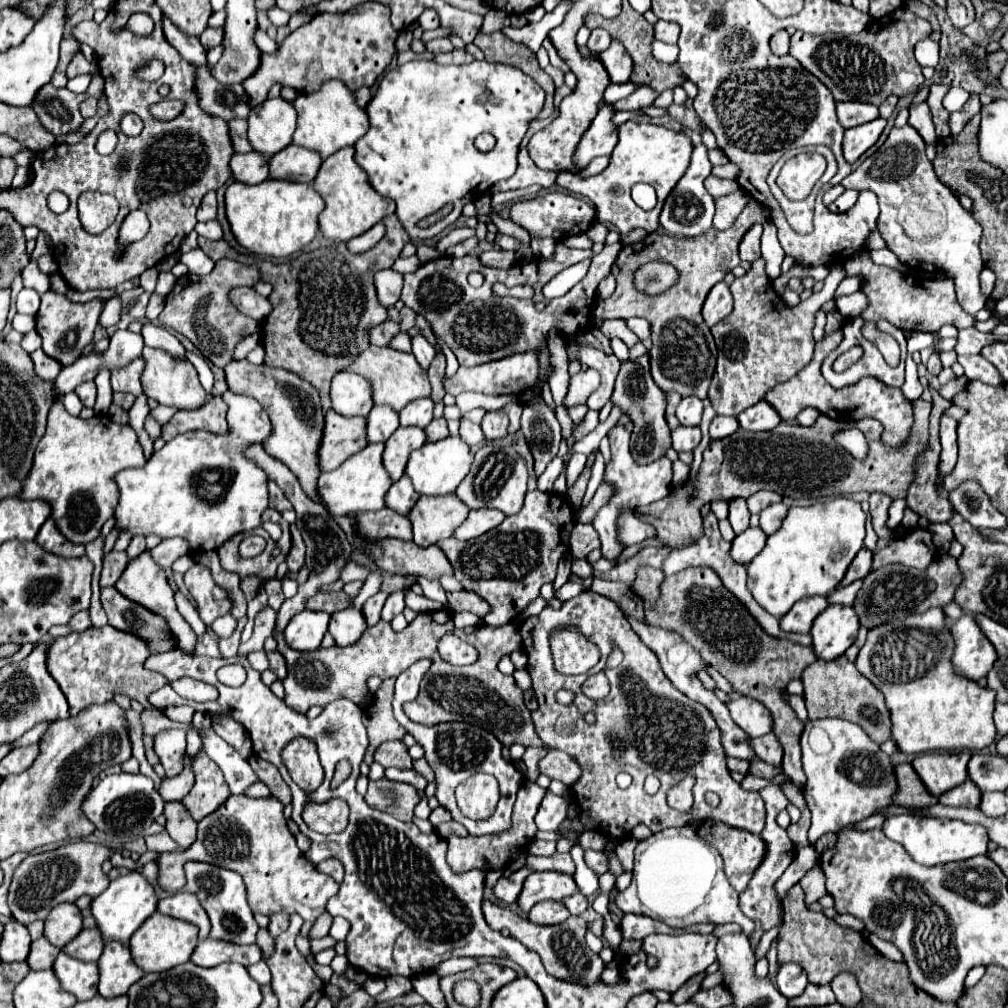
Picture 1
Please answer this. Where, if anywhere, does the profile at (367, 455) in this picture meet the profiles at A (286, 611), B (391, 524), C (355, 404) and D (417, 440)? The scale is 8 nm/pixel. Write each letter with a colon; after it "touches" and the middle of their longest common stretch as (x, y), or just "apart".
A: touches (327, 510)
B: touches (370, 510)
C: apart
D: touches (384, 464)

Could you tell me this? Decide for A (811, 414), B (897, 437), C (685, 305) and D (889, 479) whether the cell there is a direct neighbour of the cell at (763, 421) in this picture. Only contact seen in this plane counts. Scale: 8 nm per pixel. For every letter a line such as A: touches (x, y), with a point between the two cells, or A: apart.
A: apart
B: touches (774, 408)
C: apart
D: touches (759, 431)

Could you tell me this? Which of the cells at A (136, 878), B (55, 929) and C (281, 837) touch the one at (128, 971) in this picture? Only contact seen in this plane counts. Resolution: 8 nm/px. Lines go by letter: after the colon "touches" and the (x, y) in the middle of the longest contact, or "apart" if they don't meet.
A: touches (118, 940)
B: apart
C: apart

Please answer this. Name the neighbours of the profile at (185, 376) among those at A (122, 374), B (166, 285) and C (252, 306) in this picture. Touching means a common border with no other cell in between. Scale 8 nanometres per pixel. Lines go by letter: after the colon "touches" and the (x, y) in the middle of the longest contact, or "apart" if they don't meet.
A: touches (141, 373)
B: apart
C: apart

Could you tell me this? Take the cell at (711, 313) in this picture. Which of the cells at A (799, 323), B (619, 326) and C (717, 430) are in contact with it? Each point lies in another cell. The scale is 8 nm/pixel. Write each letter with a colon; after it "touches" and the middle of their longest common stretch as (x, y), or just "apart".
A: touches (732, 308)
B: apart
C: apart

